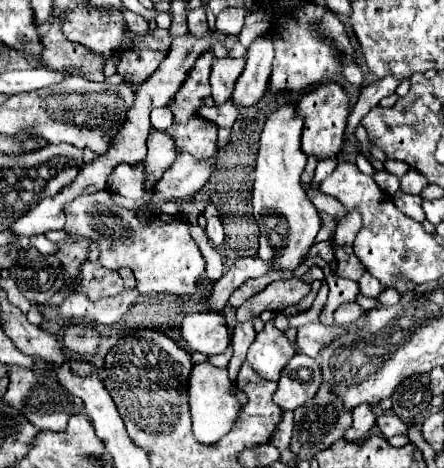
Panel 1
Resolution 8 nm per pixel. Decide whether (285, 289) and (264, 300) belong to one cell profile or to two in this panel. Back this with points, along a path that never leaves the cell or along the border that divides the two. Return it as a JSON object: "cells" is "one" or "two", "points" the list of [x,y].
{"cells":"one","points":[[274,296]]}

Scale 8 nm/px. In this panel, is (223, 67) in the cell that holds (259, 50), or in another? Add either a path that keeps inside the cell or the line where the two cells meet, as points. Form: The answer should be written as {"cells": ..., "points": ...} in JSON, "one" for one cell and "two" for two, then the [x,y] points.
{"cells":"two","points":[[231,99],[232,94],[234,93],[236,80],[238,80],[240,74],[244,71],[244,56]]}

